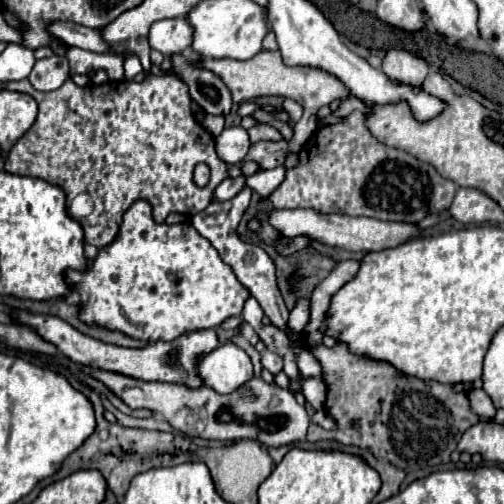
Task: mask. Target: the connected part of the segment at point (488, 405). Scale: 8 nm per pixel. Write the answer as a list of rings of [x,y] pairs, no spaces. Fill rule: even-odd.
[[[471,390],[469,400],[471,400],[473,412],[477,412],[481,418],[493,418],[495,416],[495,406],[483,390]]]

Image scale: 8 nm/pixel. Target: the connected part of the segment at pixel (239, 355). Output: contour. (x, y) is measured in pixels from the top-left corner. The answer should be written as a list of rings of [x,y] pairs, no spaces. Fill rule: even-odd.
[[[233,342],[219,344],[215,350],[199,356],[197,374],[207,388],[219,394],[233,392],[253,376],[253,364],[243,348]]]

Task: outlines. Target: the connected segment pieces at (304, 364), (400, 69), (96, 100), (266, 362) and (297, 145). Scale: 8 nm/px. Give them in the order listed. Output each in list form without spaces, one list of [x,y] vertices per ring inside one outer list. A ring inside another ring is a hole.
[[[301,350],[301,352],[299,352],[299,370],[301,370],[305,376],[321,378],[321,376],[317,376],[317,372],[321,372],[321,368],[317,368],[317,360],[313,360],[313,356],[309,356],[307,350]]]
[[[389,50],[381,62],[381,70],[389,78],[397,78],[409,84],[423,84],[429,73],[429,66],[423,58],[407,50]]]
[[[147,76],[143,82],[105,82],[101,86],[79,88],[71,78],[63,82],[61,88],[51,92],[35,90],[29,80],[17,80],[5,84],[7,90],[17,90],[31,94],[39,104],[39,114],[33,126],[13,144],[9,150],[5,170],[19,176],[33,176],[47,180],[65,190],[67,198],[77,194],[91,192],[93,212],[87,218],[81,218],[85,232],[85,242],[97,248],[109,246],[119,234],[123,214],[137,200],[147,200],[153,208],[153,220],[165,222],[171,212],[179,214],[197,214],[207,208],[213,198],[215,188],[227,178],[227,164],[215,152],[215,138],[205,130],[203,146],[203,126],[195,120],[191,112],[191,100],[187,88],[175,76]],[[199,162],[205,162],[211,170],[211,180],[205,188],[199,188],[193,182],[193,170]]]
[[[265,350],[265,352],[261,354],[261,364],[263,364],[263,368],[271,370],[273,374],[277,374],[279,370],[283,370],[283,360],[281,360],[281,356],[277,356],[275,352],[269,352],[269,350]]]
[[[261,50],[257,56],[249,60],[213,60],[207,58],[201,64],[203,68],[209,68],[211,72],[217,72],[231,90],[233,102],[247,102],[251,98],[259,96],[283,96],[299,102],[303,106],[303,118],[293,128],[293,138],[287,142],[289,152],[299,152],[305,142],[315,134],[315,114],[321,106],[331,104],[333,100],[345,100],[351,96],[349,88],[333,74],[311,68],[311,66],[285,66],[279,52],[267,52]]]

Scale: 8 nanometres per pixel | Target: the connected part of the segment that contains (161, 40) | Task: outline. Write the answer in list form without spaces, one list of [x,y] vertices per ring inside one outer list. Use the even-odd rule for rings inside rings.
[[[173,18],[173,20],[159,20],[153,24],[149,32],[149,44],[151,48],[159,50],[163,56],[173,56],[177,52],[183,52],[193,42],[193,26],[185,18]]]

